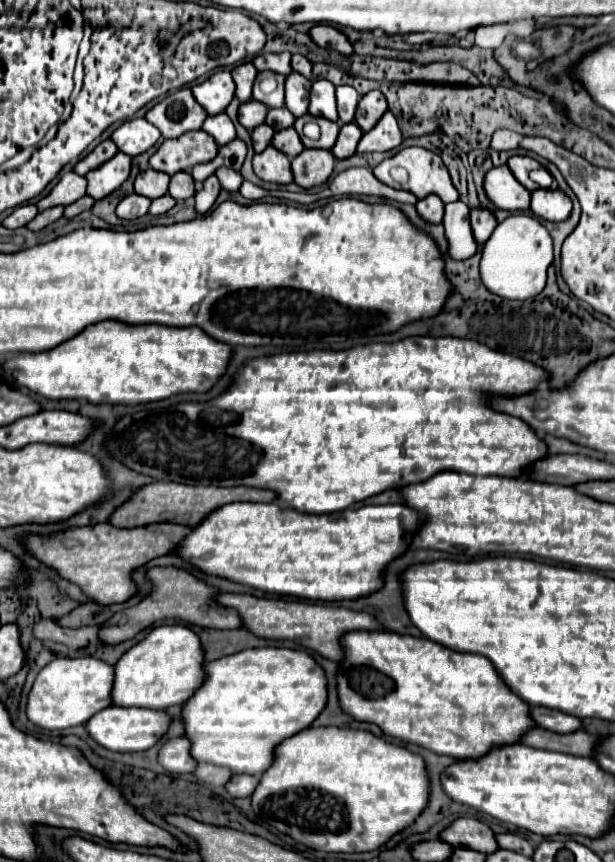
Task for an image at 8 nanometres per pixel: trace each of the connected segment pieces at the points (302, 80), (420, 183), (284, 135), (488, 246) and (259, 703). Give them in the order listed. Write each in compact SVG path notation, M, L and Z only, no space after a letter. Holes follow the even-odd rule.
M291 72L285 80L285 106L287 110L299 118L307 112L309 106L309 90L311 90L311 80L305 76Z
M403 148L403 150L397 152L393 158L387 158L387 160L383 160L381 164L377 164L377 166L373 168L373 174L375 174L383 184L387 184L387 186L391 186L391 188L405 188L407 192L415 194L417 200L421 200L421 198L425 198L425 196L429 196L429 194L437 194L437 196L443 200L443 204L449 204L449 202L459 200L459 194L457 194L455 186L451 184L451 178L449 178L449 172L447 172L443 160L441 160L437 154L433 154L433 152L425 150L425 148ZM393 166L401 166L401 168L405 168L405 170L409 172L409 180L407 180L405 184L397 184L397 182L391 178L389 170L391 170Z
M285 128L285 130L275 132L271 144L273 144L277 150L281 150L283 154L287 154L291 160L293 160L297 154L301 154L303 148L305 148L295 128Z
M515 214L505 218L483 246L481 280L485 288L507 300L529 300L545 288L547 268L553 262L553 242L537 218Z
M251 648L251 650L243 650L243 652L237 652L237 654L231 654L231 656L223 656L223 658L217 658L217 660L213 660L213 662L203 664L203 676L205 676L203 684L201 684L201 686L193 692L193 696L181 706L181 722L183 722L183 730L185 730L183 736L191 742L191 756L193 756L193 760L229 768L233 774L253 774L253 776L261 776L263 770L267 770L269 764L273 762L273 748L275 748L281 740L285 740L285 738L289 738L289 736L293 736L293 734L305 730L305 728L319 716L319 712L323 710L325 700L327 700L325 674L323 674L321 666L319 666L307 652L303 652L303 650L289 650L289 648Z

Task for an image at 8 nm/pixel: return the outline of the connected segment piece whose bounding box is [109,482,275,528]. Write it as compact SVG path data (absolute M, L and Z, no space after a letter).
M151 482L135 490L127 502L115 508L113 514L109 516L109 524L117 528L145 526L151 522L173 522L183 526L195 526L211 510L229 502L275 502L275 494L271 490L259 490L259 488L217 488L217 486L185 486L175 482Z

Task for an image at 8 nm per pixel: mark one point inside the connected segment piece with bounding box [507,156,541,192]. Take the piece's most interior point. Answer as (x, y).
(520, 165)

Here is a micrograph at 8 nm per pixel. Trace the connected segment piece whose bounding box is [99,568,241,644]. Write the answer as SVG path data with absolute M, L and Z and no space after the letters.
M149 568L147 574L149 582L153 584L153 590L135 606L125 608L123 612L113 614L105 624L99 626L99 640L105 644L119 644L123 640L133 638L143 628L149 628L151 624L159 620L181 620L187 624L197 624L203 628L239 628L241 618L235 610L219 606L213 596L217 594L213 588L203 584L201 580L193 578L183 568Z

